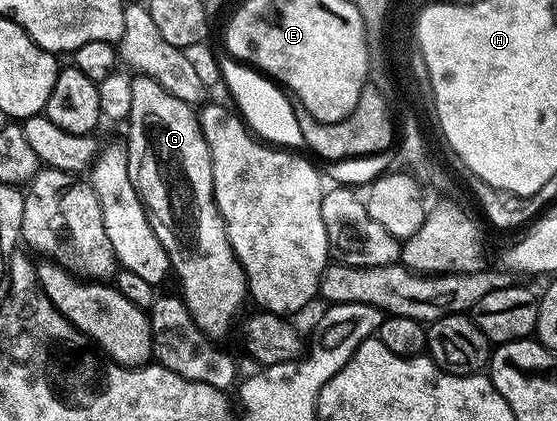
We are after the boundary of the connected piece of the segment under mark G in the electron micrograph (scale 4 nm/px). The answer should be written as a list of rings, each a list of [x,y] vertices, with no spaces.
[[[144,77],[133,78],[133,109],[129,109],[129,117],[125,121],[127,127],[127,140],[125,146],[127,148],[127,160],[129,161],[129,177],[135,181],[135,188],[139,194],[139,200],[147,209],[147,216],[151,218],[153,225],[153,233],[157,233],[157,241],[161,241],[161,245],[165,245],[165,253],[171,262],[171,269],[174,278],[179,278],[179,283],[183,286],[181,290],[181,298],[186,303],[189,313],[193,317],[193,321],[205,332],[212,340],[219,341],[219,338],[226,333],[231,325],[231,318],[235,315],[235,310],[243,303],[243,298],[248,298],[247,278],[243,273],[243,266],[237,261],[237,257],[233,253],[233,249],[227,240],[227,227],[223,223],[223,218],[219,215],[219,210],[215,204],[215,190],[213,189],[213,165],[211,164],[211,154],[209,153],[209,145],[205,141],[205,137],[201,133],[199,118],[194,106],[186,103],[172,93],[166,92],[155,80],[146,79]]]

